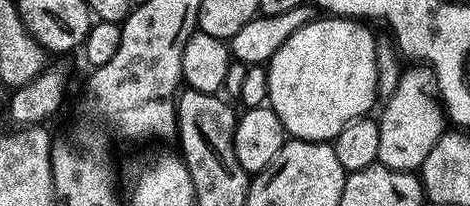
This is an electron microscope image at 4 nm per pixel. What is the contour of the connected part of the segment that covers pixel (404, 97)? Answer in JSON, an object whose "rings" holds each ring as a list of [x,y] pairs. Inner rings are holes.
{"rings":[[[405,79],[397,87],[393,100],[379,115],[379,163],[389,173],[417,173],[431,157],[431,149],[439,145],[446,134],[447,115],[439,106],[438,100],[429,96],[425,83],[421,79]]]}

